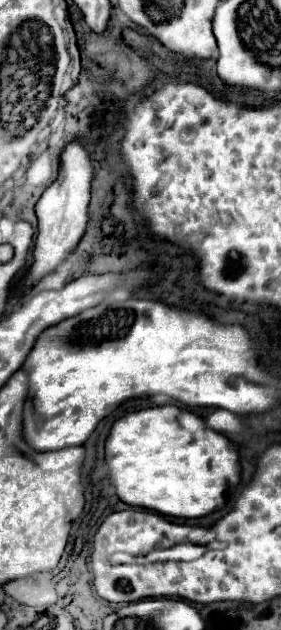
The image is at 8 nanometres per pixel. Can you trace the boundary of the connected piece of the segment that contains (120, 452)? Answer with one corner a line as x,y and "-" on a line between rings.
176,406
146,408
116,420
106,438
104,460
116,496
124,504
174,518
200,518
214,512
226,502
228,486
236,486
240,482
238,452
230,440
208,428
200,416

